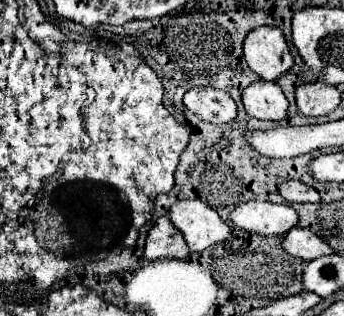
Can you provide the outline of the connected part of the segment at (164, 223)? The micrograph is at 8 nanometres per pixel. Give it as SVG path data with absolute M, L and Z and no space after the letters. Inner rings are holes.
M163 216L149 230L143 254L147 260L185 258L189 254L189 248L185 244L181 232L177 232L177 228L173 228L171 220L167 216Z

